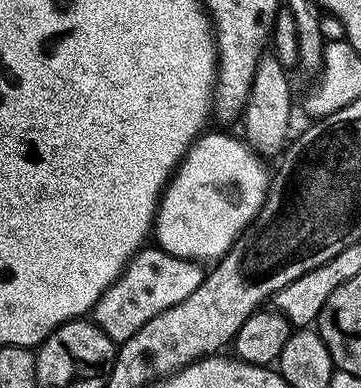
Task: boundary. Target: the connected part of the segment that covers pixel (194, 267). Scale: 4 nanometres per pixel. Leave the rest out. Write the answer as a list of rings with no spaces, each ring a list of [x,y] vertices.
[[[157,246],[143,247],[126,263],[126,269],[100,294],[100,298],[94,303],[92,319],[95,324],[112,338],[115,345],[123,344],[144,322],[152,322],[156,314],[164,314],[176,302],[184,302],[196,286],[200,286],[204,268],[199,261],[185,260],[179,256],[173,256]]]

